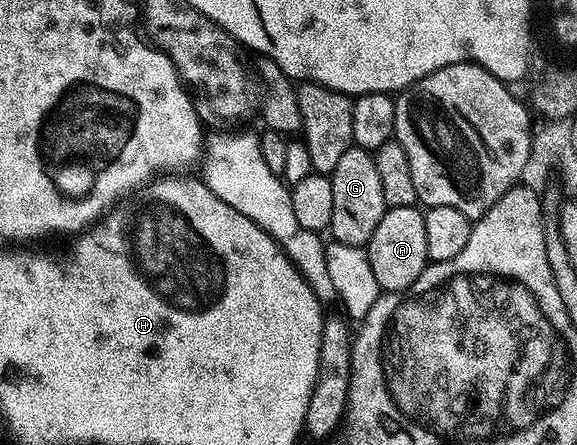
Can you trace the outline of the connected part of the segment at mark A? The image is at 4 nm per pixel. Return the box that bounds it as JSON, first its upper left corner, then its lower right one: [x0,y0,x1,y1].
[365,204,429,294]

